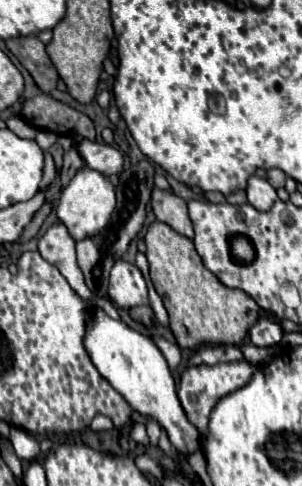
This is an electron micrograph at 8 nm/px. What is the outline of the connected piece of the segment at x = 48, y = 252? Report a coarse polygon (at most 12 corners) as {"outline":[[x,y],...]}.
{"outline":[[54,224],[38,252],[68,284],[110,317],[120,319],[111,301],[92,294],[76,262],[76,242],[64,224]]}

